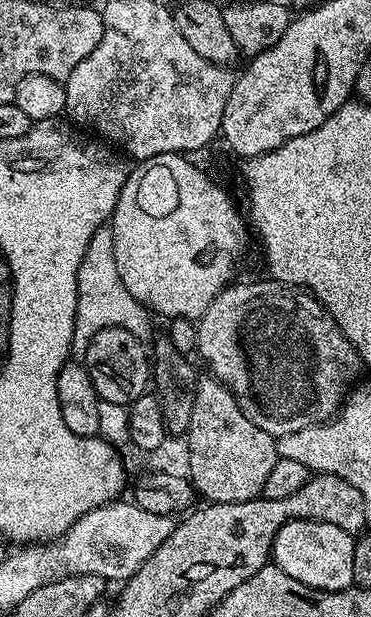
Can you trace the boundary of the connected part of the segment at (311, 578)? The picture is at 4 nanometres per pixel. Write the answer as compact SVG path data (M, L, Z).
M293 519L279 529L273 539L272 566L283 569L295 581L324 591L342 591L354 586L351 573L351 553L354 536L348 535L339 525L327 525L310 519Z

